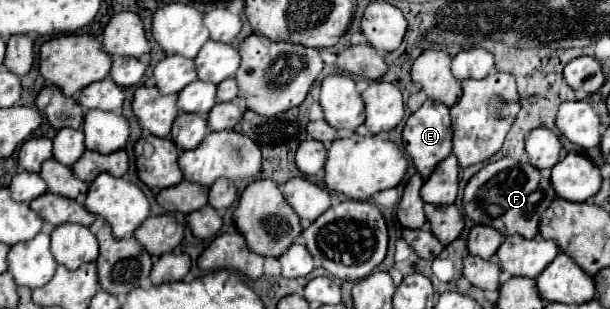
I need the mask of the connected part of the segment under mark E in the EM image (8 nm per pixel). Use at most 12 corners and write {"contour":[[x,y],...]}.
{"contour":[[425,100],[403,146],[427,180],[451,154],[449,108]]}

